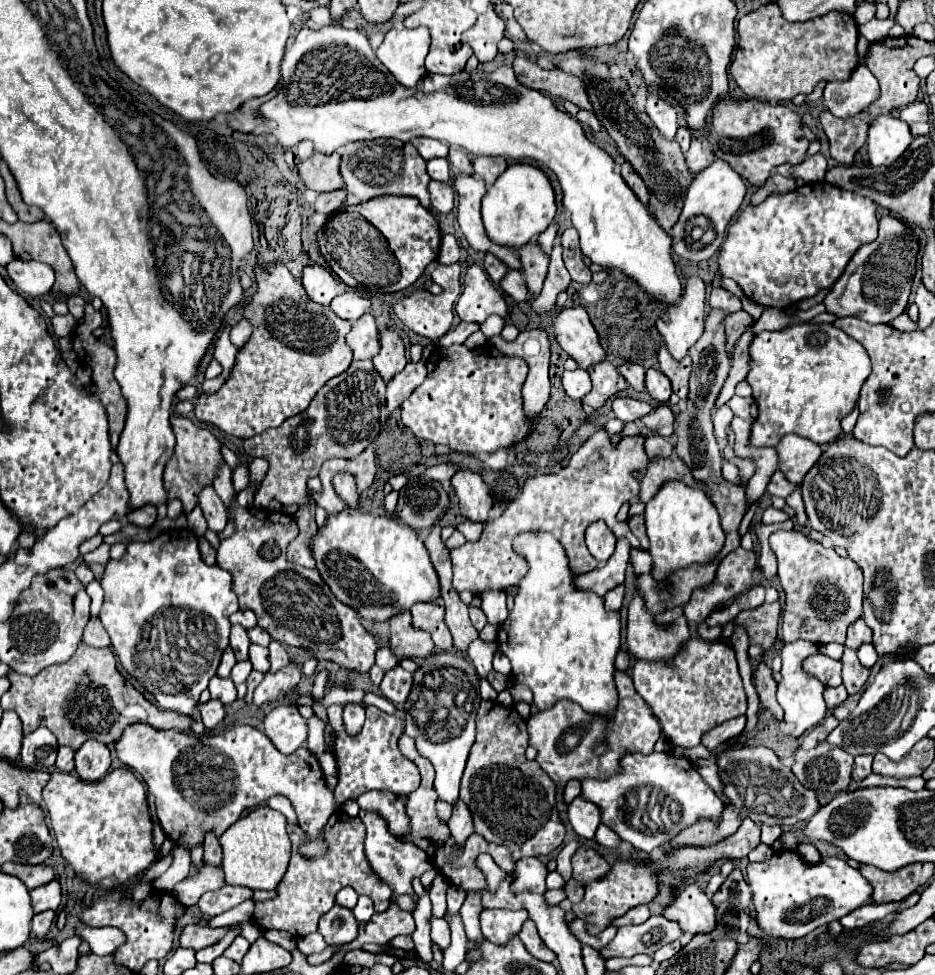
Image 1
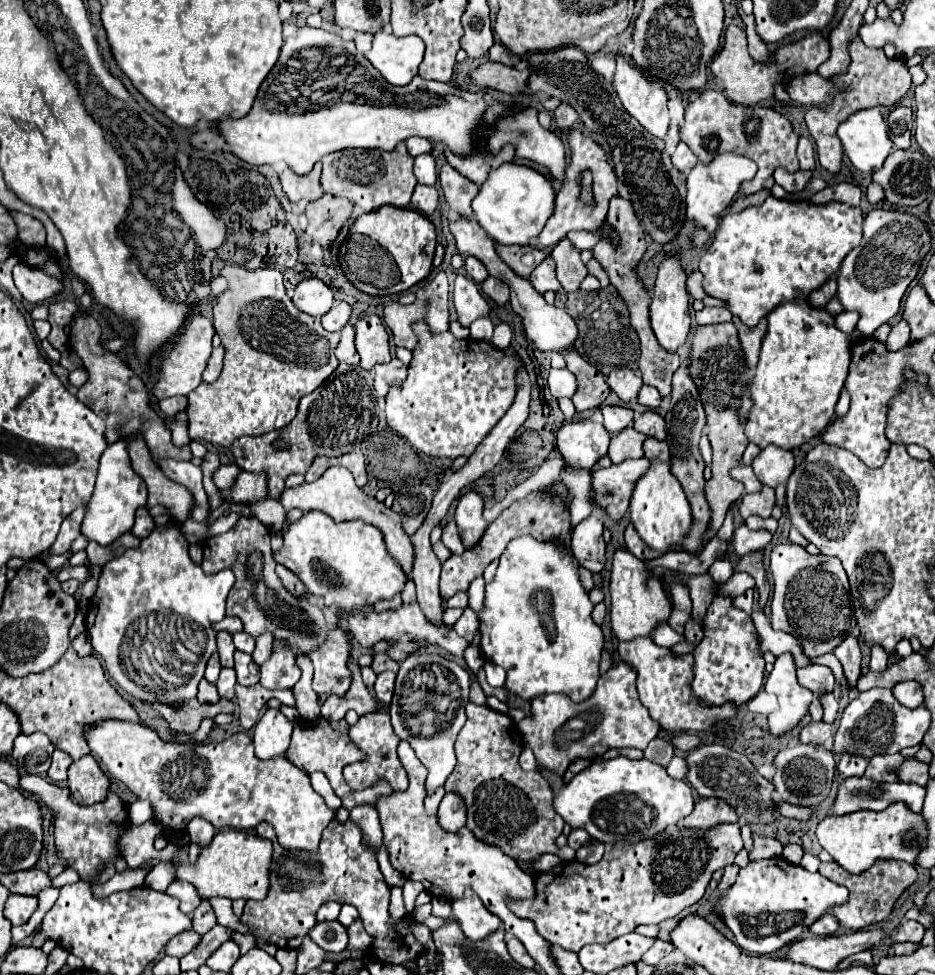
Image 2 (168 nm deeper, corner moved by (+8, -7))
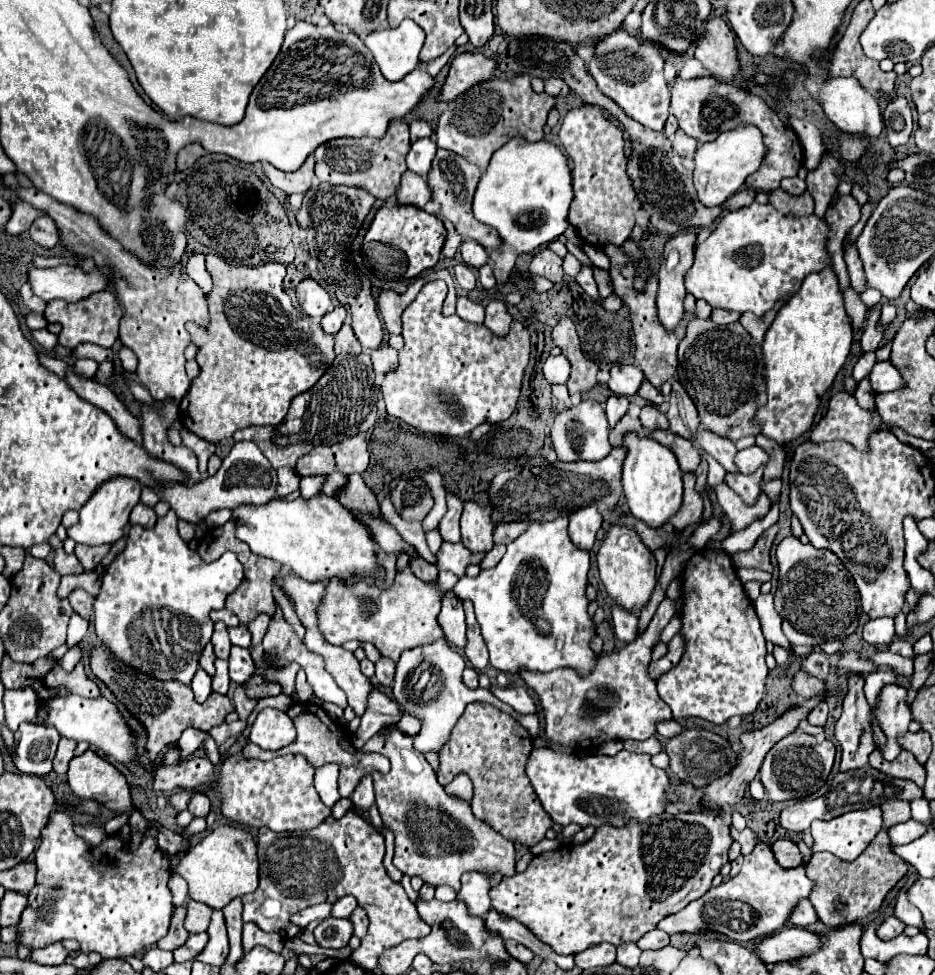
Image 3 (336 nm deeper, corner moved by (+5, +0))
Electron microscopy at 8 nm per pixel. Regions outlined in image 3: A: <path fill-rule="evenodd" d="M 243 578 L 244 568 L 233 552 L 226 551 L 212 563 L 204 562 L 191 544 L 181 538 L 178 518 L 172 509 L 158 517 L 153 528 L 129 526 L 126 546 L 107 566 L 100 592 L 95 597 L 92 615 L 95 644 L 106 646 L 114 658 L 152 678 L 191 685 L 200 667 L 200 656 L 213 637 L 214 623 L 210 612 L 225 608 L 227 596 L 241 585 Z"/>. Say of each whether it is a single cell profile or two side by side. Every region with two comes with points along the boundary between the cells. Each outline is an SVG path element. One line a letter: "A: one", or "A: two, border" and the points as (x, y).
A: one

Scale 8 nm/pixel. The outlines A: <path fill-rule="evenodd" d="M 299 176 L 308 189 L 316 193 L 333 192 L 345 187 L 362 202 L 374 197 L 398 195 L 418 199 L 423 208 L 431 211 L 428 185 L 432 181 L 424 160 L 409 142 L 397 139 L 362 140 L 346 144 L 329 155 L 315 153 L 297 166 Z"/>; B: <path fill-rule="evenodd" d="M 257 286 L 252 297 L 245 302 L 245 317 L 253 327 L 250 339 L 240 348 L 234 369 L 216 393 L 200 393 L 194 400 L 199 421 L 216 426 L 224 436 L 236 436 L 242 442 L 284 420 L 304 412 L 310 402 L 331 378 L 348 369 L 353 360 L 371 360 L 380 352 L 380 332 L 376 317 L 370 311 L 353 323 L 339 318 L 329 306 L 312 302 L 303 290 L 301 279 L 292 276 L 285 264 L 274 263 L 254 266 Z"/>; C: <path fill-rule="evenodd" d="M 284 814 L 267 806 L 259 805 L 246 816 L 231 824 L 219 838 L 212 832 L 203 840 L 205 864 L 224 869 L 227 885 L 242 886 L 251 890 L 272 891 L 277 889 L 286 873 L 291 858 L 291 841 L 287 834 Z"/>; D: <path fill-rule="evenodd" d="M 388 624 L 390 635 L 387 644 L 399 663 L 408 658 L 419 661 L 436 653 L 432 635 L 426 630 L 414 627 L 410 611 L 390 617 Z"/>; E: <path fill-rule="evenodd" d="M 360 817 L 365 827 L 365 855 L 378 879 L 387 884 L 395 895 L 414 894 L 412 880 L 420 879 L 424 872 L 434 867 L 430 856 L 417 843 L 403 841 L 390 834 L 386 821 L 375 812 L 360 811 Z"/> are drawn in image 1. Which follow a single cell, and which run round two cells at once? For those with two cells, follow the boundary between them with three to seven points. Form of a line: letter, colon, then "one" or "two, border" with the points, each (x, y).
A: two, border (339, 151), (339, 172), (344, 186)
B: two, border (352, 323), (344, 338), (352, 352), (353, 359)
C: two, border (220, 838), (222, 852), (222, 866)
D: one
E: one

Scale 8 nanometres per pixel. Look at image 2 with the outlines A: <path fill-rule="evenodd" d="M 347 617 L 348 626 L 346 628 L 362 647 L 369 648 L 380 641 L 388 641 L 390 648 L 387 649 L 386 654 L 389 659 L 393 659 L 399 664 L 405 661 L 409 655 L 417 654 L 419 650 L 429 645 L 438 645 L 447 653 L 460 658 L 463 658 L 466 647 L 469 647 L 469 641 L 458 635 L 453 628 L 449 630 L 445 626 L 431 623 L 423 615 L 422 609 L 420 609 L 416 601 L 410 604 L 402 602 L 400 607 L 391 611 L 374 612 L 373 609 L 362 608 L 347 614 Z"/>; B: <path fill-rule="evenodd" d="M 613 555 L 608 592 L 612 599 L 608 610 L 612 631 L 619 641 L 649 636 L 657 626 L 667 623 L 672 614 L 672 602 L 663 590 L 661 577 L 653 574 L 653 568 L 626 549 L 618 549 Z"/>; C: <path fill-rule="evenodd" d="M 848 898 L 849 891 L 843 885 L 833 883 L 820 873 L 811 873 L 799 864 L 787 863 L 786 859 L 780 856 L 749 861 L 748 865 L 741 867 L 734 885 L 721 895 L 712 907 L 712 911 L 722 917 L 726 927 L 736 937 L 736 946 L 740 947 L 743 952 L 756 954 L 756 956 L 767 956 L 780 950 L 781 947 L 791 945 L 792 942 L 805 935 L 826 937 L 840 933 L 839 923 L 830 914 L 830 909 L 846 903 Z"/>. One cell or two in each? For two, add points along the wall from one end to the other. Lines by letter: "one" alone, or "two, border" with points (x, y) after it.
A: one
B: one
C: two, border (829, 912), (821, 914), (807, 928), (808, 934)

